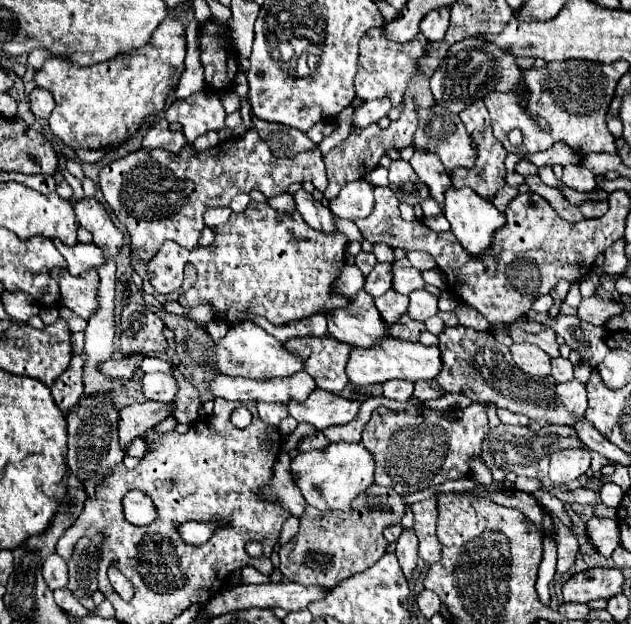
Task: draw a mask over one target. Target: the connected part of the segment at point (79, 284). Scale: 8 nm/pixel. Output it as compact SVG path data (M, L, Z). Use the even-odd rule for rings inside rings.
M55 269L51 277L57 281L61 289L61 303L69 307L75 315L89 319L95 309L99 307L97 301L97 287L99 287L99 275L97 271L87 271L81 277L75 277L67 273L65 269Z

